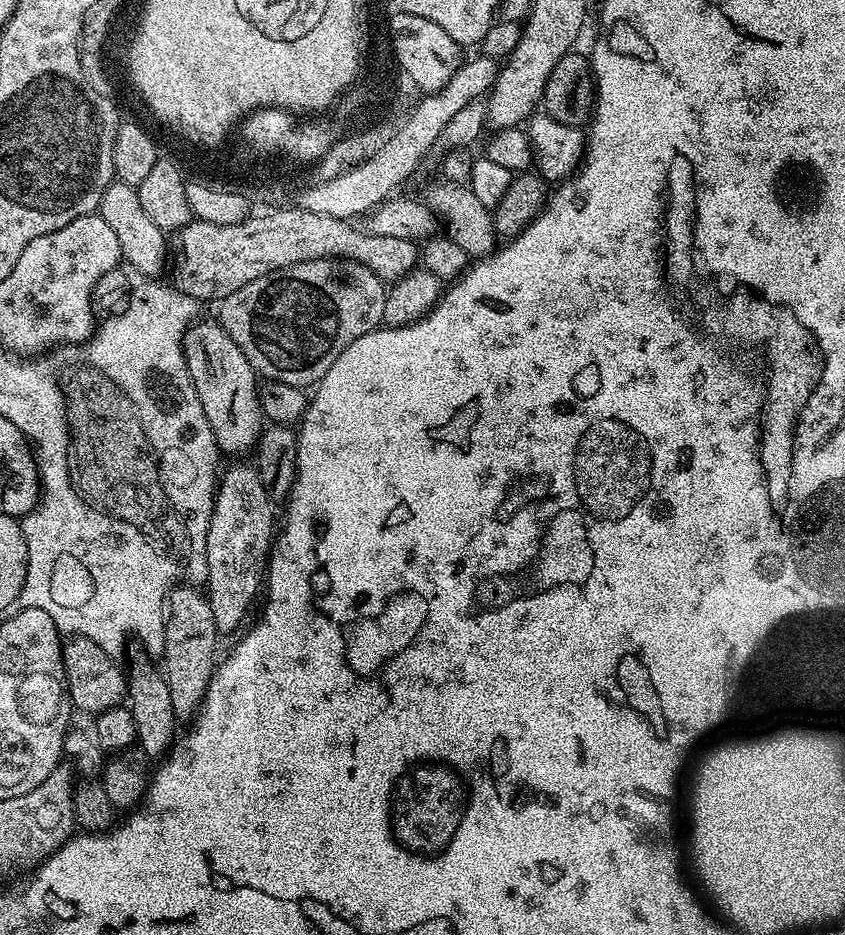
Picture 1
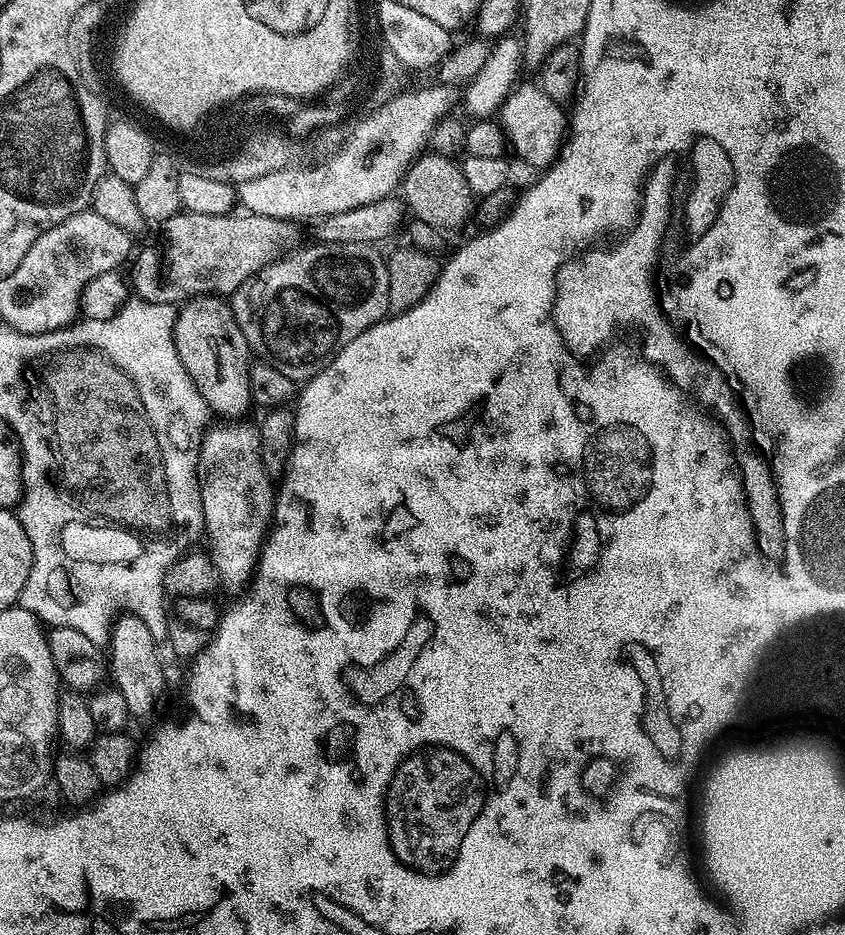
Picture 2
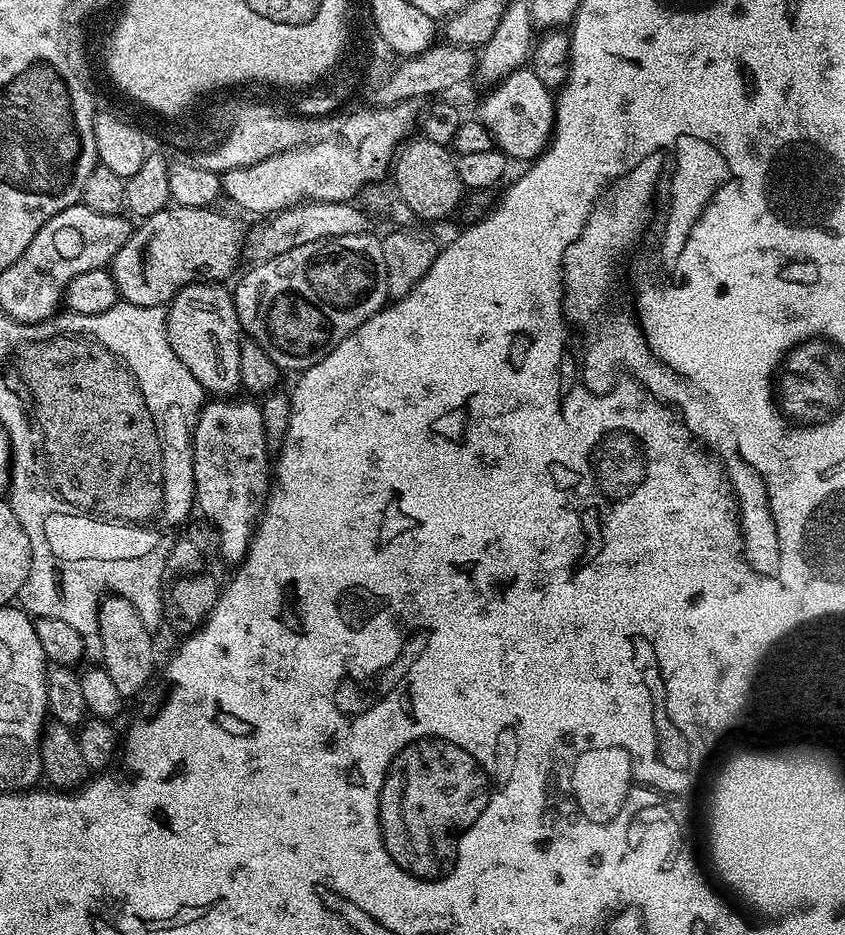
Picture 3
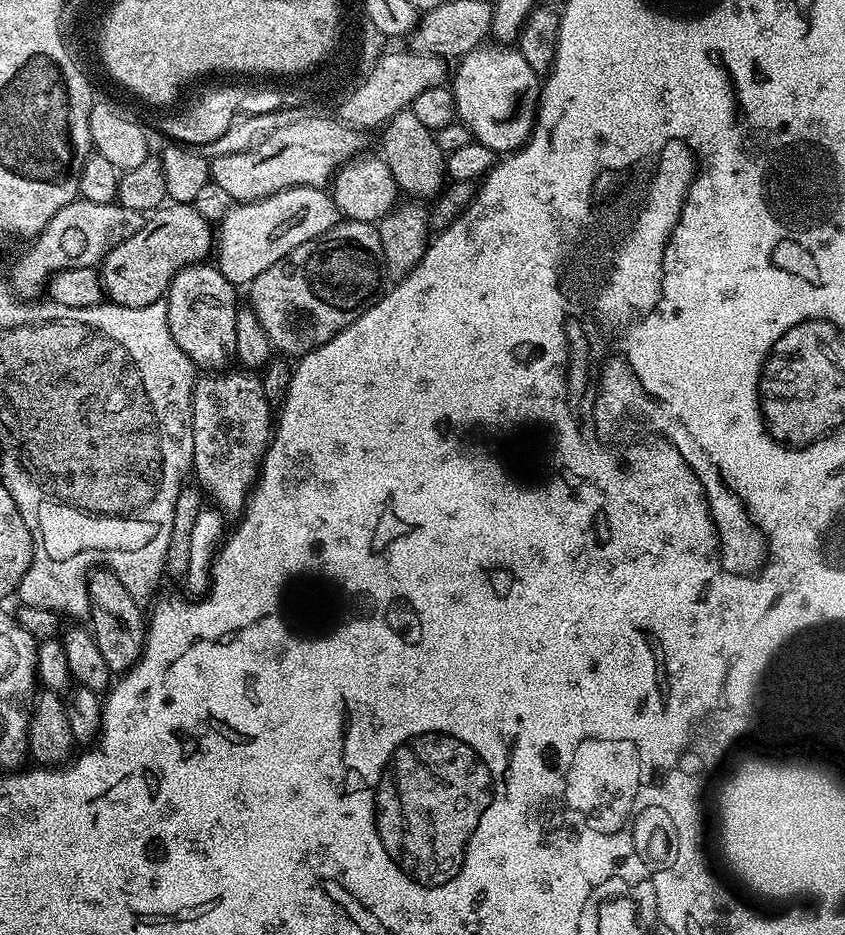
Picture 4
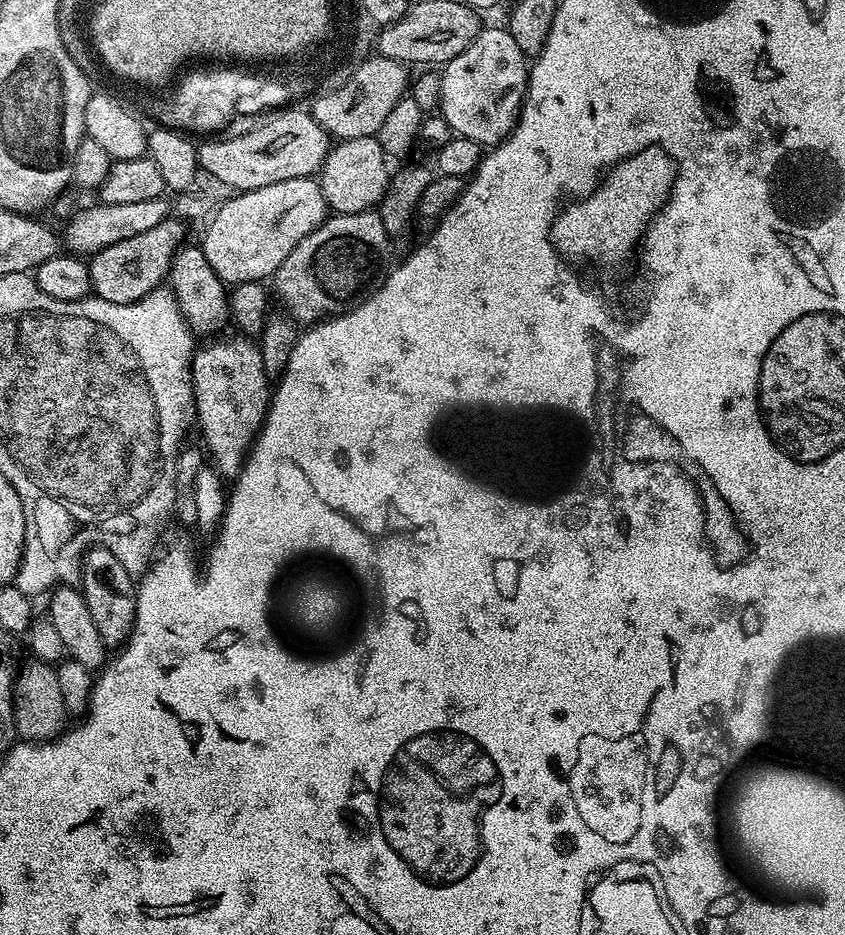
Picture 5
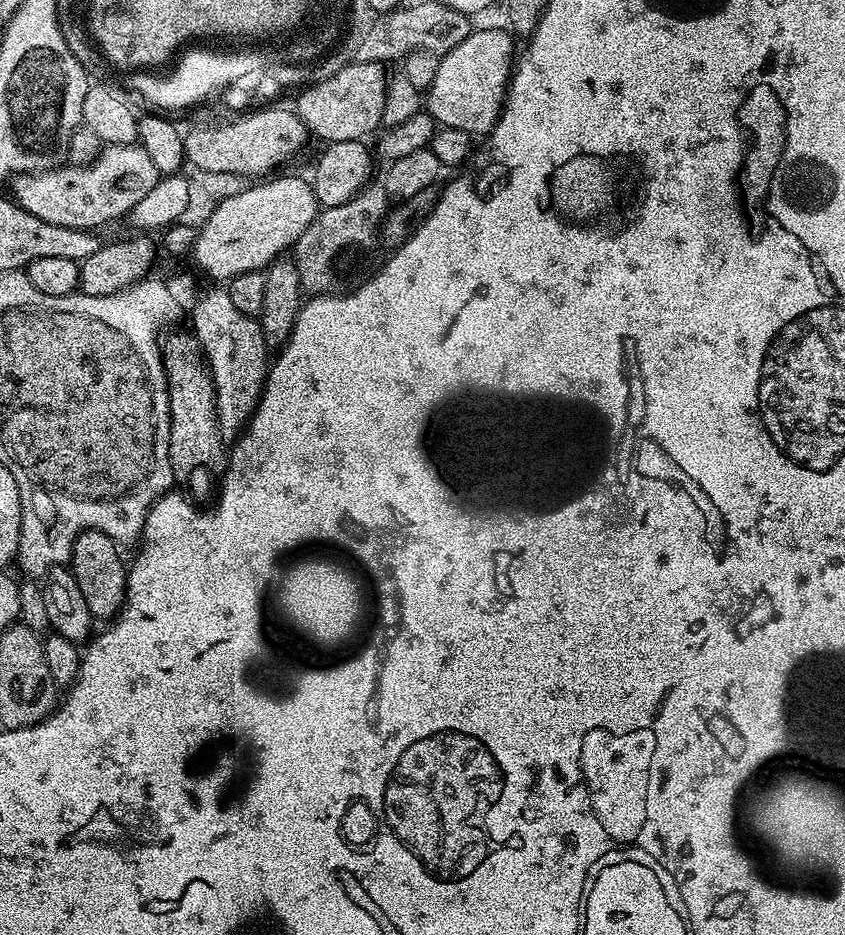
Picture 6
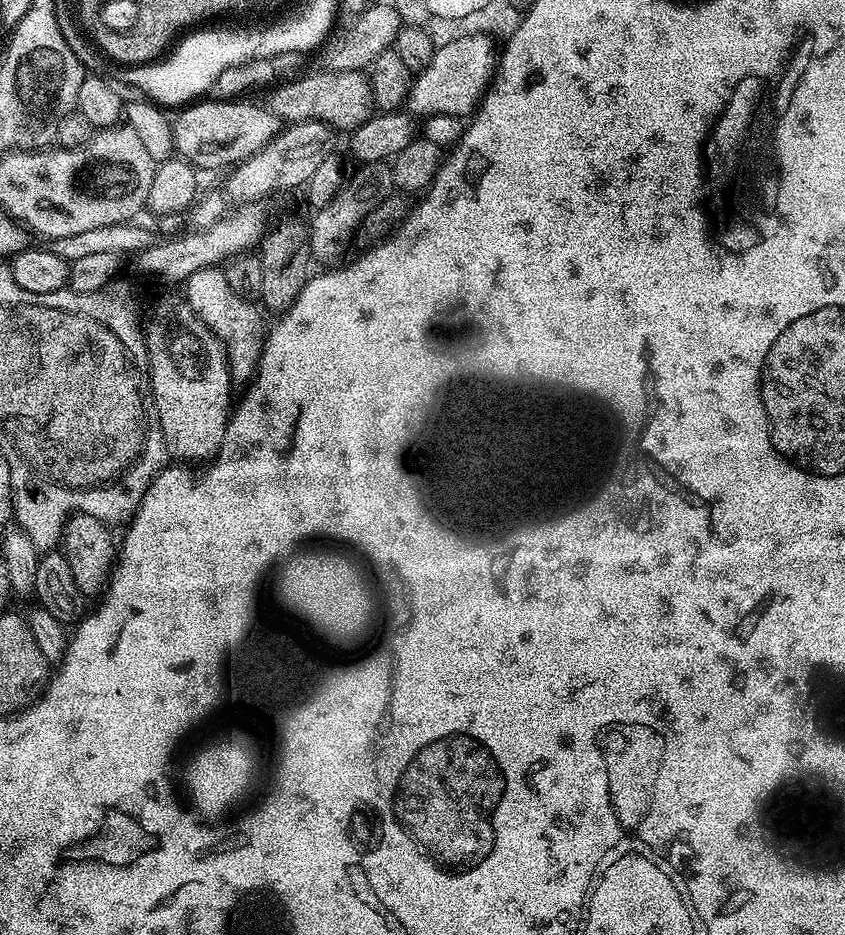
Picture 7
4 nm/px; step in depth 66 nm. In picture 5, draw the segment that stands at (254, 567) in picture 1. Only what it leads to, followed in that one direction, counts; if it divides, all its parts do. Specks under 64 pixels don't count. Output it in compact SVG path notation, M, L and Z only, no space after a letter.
M236 334L234 338L226 338L212 342L202 348L197 347L192 358L192 394L195 419L198 418L202 443L209 463L226 478L235 477L243 468L244 459L259 435L264 424L265 414L271 404L272 384L265 374L259 345L249 337Z

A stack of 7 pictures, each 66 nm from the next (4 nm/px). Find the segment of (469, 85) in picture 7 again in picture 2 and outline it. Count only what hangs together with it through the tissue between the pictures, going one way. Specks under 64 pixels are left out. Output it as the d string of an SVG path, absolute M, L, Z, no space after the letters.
M520 88L509 92L498 113L498 123L504 129L507 143L532 168L546 170L555 163L560 155L561 147L570 131L570 120L565 109L554 103L547 94L539 88Z

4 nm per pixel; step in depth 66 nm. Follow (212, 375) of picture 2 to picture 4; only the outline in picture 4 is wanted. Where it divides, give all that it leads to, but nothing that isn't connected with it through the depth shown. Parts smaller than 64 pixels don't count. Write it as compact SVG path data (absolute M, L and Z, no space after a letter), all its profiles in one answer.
M205 262L203 264L191 264L189 267L184 267L182 270L176 272L174 279L171 280L171 286L168 287L164 299L167 306L167 325L170 326L171 336L178 344L179 349L191 358L195 367L198 367L199 369L202 367L202 370L220 370L227 365L225 363L228 360L231 361L232 353L235 353L236 351L237 343L235 341L235 323L237 321L237 309L240 307L240 301L238 301L236 292L238 292L237 287L230 283L230 281L221 274L220 269L210 262Z

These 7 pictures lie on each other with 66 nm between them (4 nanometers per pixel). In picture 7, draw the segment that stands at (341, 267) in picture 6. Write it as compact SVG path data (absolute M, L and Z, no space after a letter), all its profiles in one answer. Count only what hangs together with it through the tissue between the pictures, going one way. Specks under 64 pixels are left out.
M361 163L360 169L347 177L346 183L324 208L315 209L310 231L308 233L308 246L313 257L316 256L324 266L336 266L348 252L352 240L357 239L360 225L364 223L366 214L374 210L393 191L392 170L387 163L378 164Z

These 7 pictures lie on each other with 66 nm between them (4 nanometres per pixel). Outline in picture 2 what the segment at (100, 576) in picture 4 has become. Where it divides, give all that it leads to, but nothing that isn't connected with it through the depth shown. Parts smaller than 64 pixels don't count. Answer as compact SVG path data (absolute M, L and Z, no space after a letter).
M121 614L112 625L112 634L106 645L106 668L111 683L126 698L129 717L144 720L156 712L164 696L164 668L160 665L160 652L156 649L158 637L150 634L150 626L140 616Z

